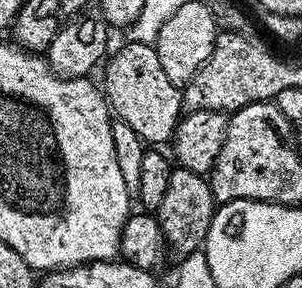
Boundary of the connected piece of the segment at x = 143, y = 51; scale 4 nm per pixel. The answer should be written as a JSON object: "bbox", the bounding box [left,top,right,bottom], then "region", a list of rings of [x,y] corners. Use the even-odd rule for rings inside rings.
{"bbox":[101,42,184,146],"region":[[[127,42],[124,48],[110,53],[102,69],[101,88],[107,97],[108,105],[118,119],[125,121],[137,130],[144,145],[163,146],[175,135],[181,117],[184,115],[181,88],[169,82],[168,75],[161,67],[161,58],[149,44]],[[111,60],[111,61],[110,61]]]}

